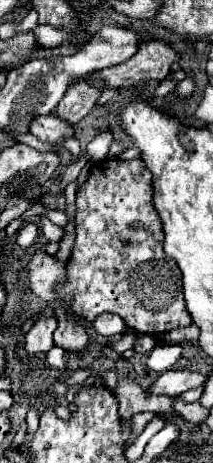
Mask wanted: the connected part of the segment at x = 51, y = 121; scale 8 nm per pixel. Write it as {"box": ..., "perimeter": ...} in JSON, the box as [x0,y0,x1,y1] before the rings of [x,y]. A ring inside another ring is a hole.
{"box":[29,115,75,143],"perimeter":[[[57,115],[37,117],[37,119],[33,119],[33,123],[31,123],[29,129],[43,143],[59,143],[59,141],[75,135],[73,125],[69,125],[67,121],[59,119]]]}

